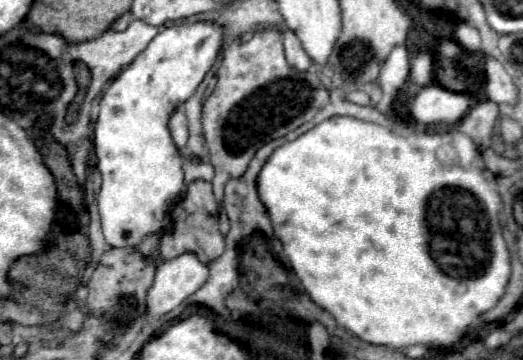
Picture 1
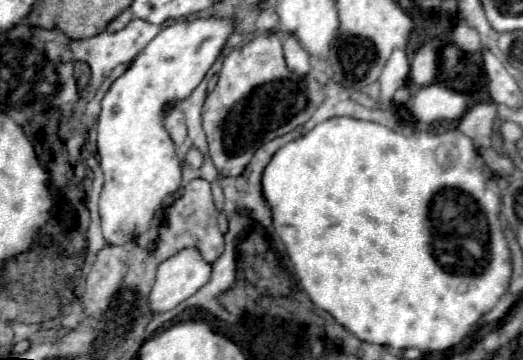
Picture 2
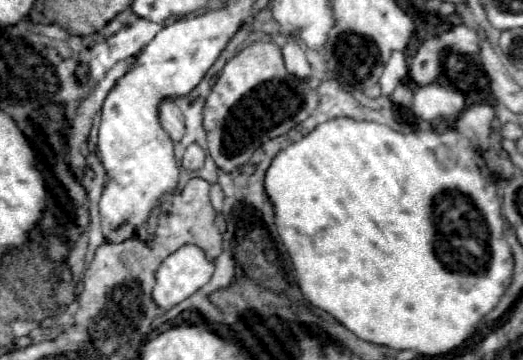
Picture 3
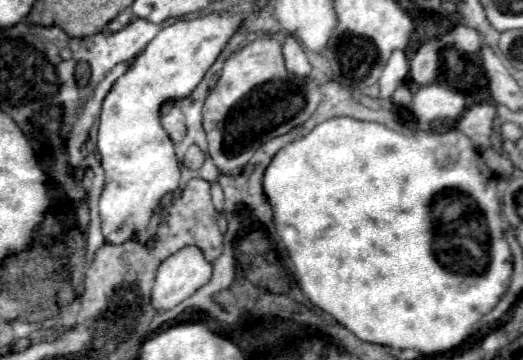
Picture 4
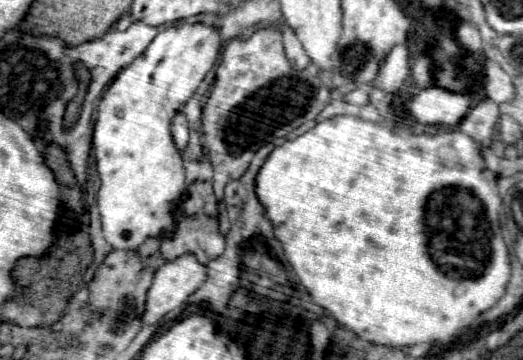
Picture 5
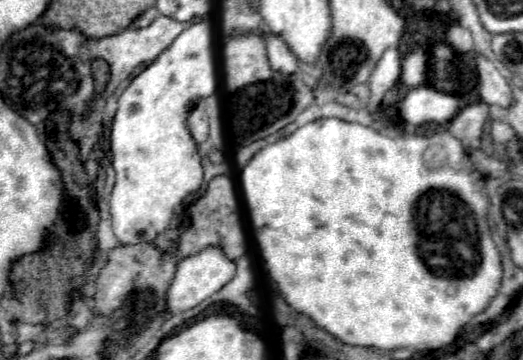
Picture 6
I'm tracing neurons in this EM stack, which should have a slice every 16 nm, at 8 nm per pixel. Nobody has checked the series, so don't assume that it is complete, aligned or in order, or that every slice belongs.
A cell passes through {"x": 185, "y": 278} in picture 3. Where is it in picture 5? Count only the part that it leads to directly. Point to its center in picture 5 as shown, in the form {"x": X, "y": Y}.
{"x": 178, "y": 279}

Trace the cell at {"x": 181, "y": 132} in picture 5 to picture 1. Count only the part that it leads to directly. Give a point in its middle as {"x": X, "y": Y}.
{"x": 178, "y": 124}

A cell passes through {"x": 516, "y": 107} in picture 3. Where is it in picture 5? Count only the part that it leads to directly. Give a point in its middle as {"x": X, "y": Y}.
{"x": 499, "y": 88}

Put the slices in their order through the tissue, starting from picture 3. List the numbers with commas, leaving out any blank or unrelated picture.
3, 4, 2, 6, 1, 5

